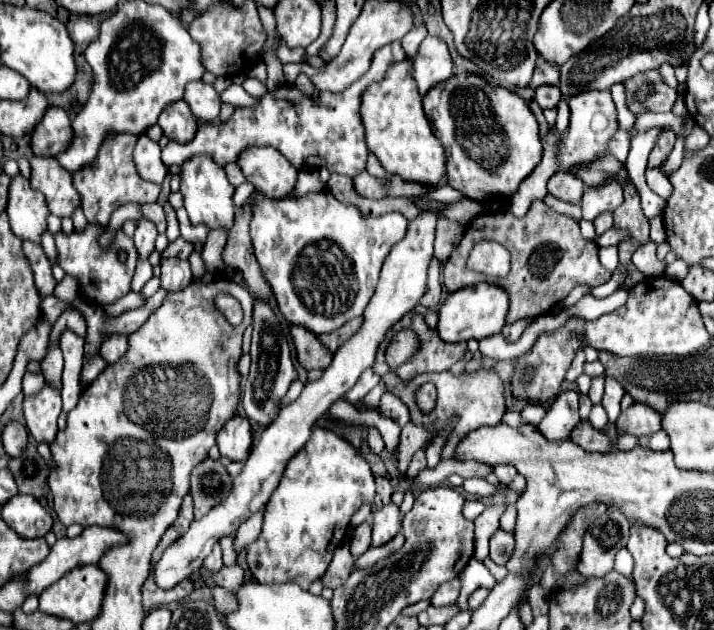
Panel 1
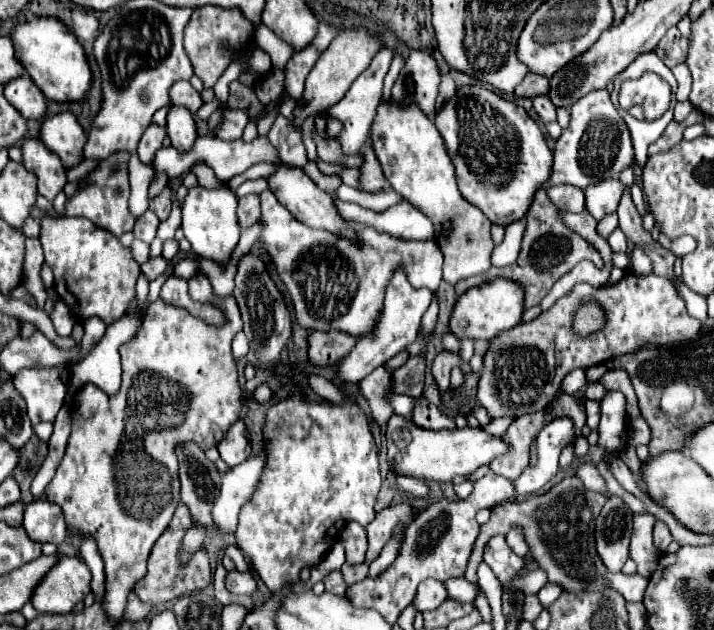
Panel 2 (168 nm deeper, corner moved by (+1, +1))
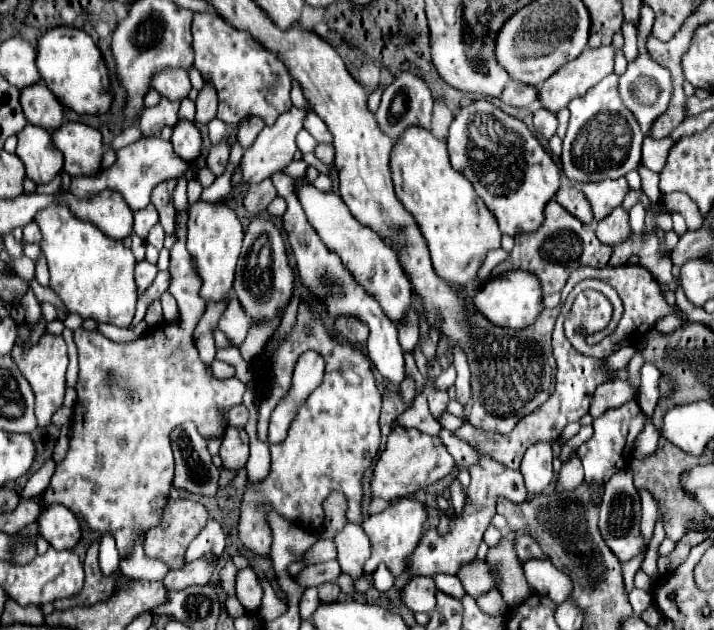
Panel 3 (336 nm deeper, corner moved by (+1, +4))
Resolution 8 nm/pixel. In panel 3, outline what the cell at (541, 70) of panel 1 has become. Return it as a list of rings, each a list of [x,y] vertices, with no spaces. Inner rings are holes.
[[[510,81],[500,95],[500,101],[512,107],[530,107],[532,103],[538,101],[538,89],[526,83]]]

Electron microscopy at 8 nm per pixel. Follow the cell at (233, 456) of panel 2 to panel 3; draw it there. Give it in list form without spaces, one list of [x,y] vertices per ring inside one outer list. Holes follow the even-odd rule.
[[[228,427],[220,445],[222,465],[226,469],[240,469],[248,461],[248,437],[244,429]]]

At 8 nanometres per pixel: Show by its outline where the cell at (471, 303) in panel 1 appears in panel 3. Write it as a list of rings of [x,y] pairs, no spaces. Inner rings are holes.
[[[510,271],[504,275],[492,277],[476,293],[474,309],[496,327],[524,329],[524,327],[532,325],[534,319],[538,317],[538,313],[542,311],[542,291],[540,291],[538,279],[526,271]]]

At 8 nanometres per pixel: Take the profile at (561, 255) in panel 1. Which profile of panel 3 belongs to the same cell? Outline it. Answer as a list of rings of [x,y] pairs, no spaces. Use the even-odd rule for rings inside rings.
[[[554,199],[548,201],[548,205],[546,205],[542,225],[532,233],[516,235],[514,241],[516,243],[514,243],[514,249],[512,249],[510,257],[504,263],[496,265],[492,271],[510,271],[510,269],[528,271],[528,273],[532,273],[532,275],[536,275],[540,279],[542,295],[560,293],[562,287],[566,285],[568,275],[574,269],[578,269],[580,265],[588,265],[588,267],[594,267],[594,269],[606,267],[606,263],[608,263],[610,255],[612,255],[610,245],[600,243],[592,229],[588,229],[582,221],[578,221],[574,215],[570,215]]]

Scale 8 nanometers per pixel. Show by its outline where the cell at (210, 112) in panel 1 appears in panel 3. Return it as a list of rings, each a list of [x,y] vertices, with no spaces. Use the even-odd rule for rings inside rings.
[[[168,69],[166,73],[158,73],[158,77],[154,77],[154,89],[170,101],[182,101],[188,97],[192,85],[186,69]]]

